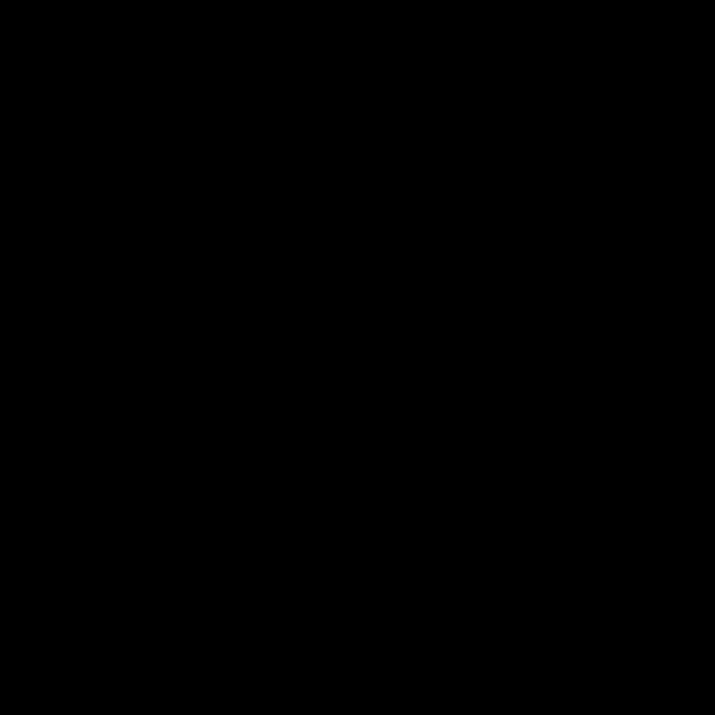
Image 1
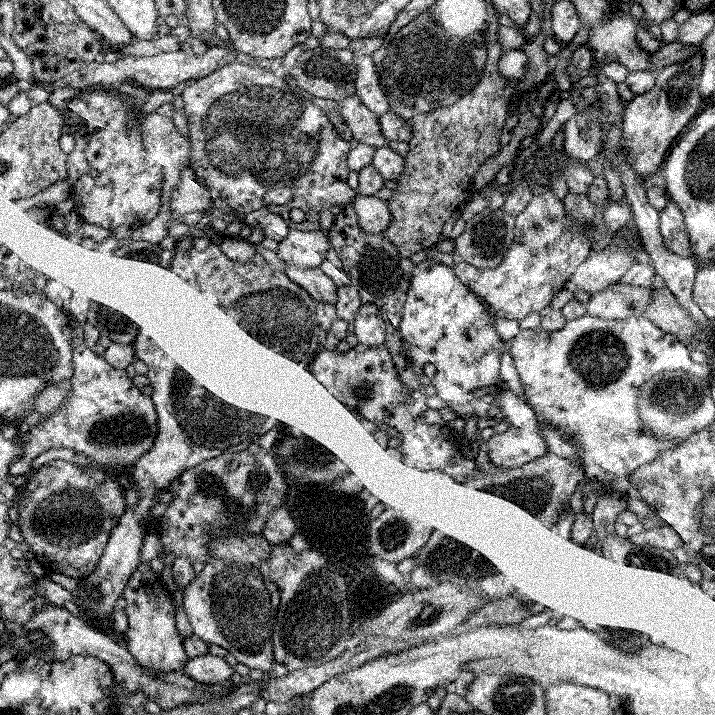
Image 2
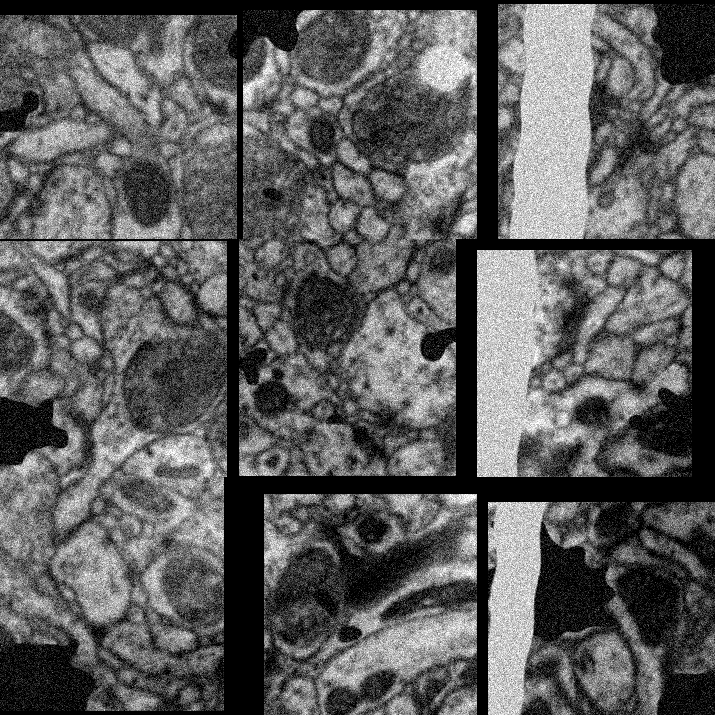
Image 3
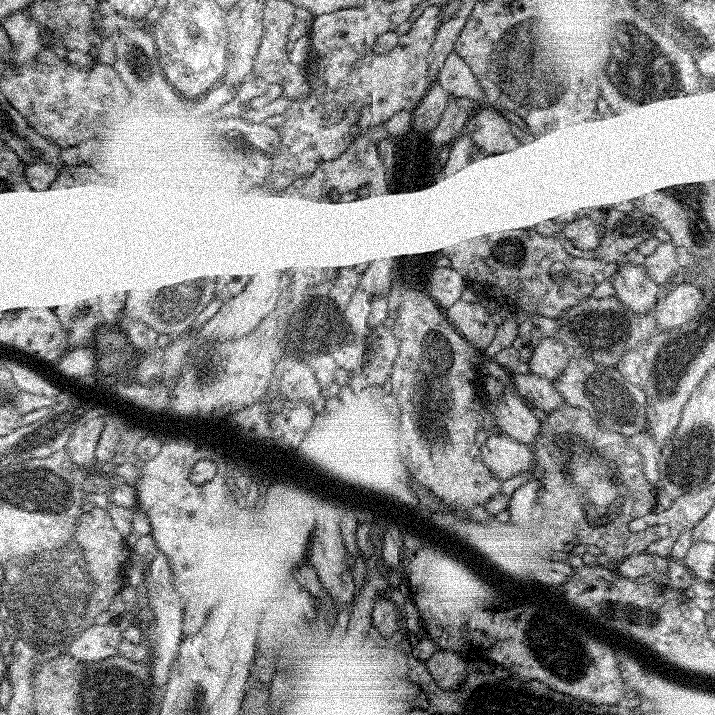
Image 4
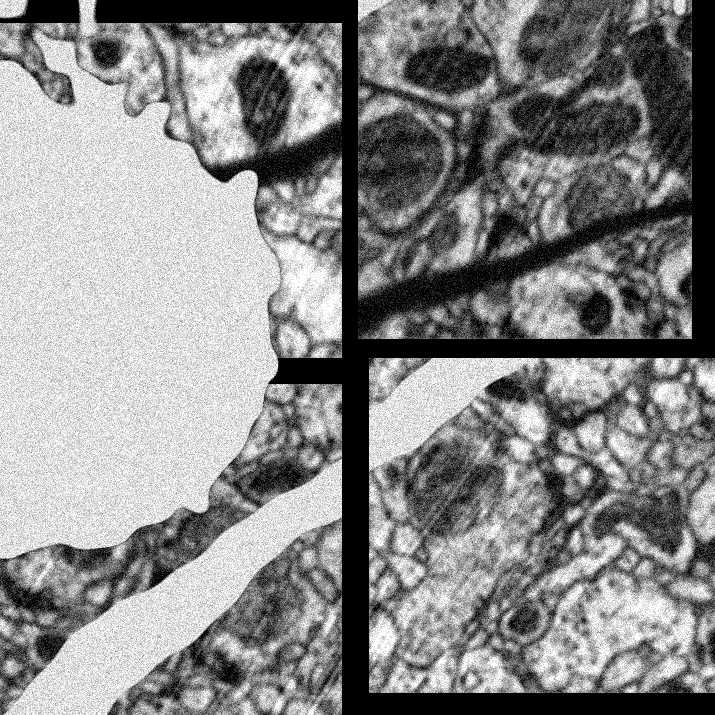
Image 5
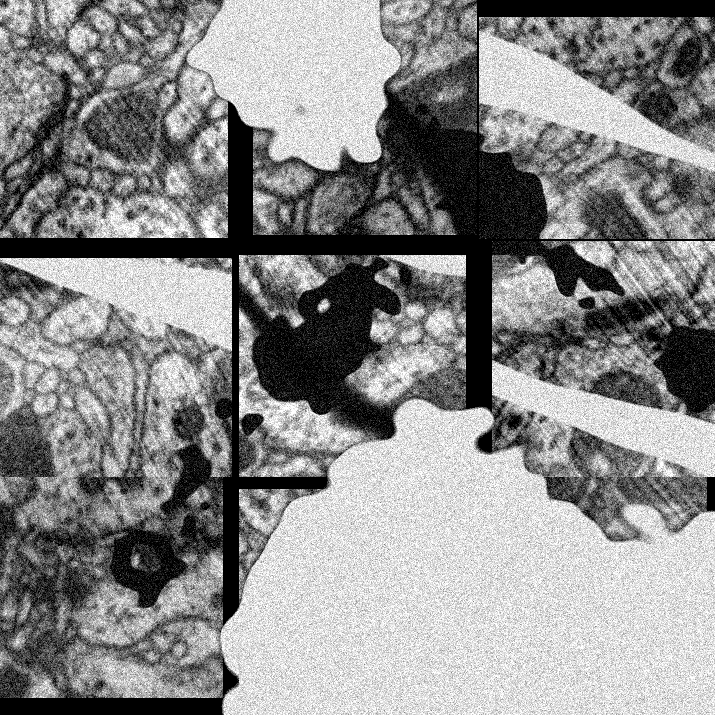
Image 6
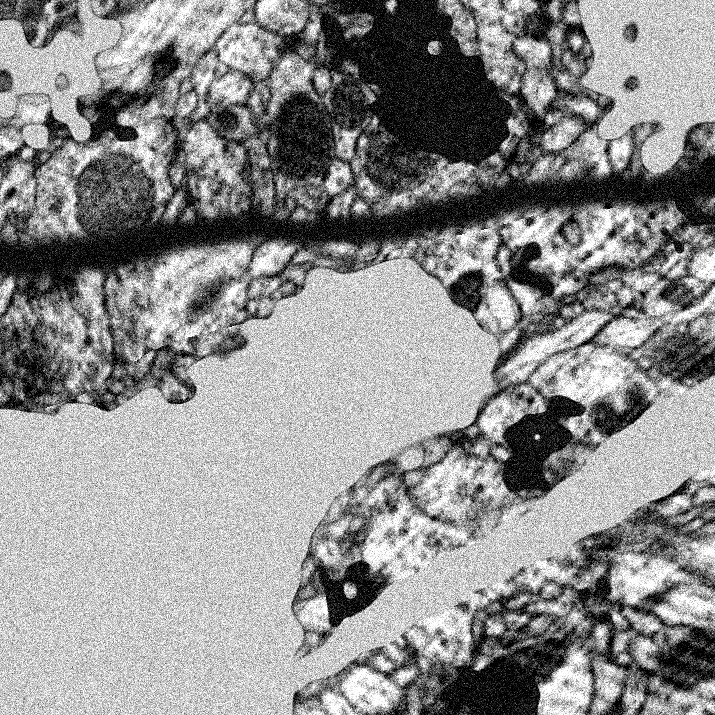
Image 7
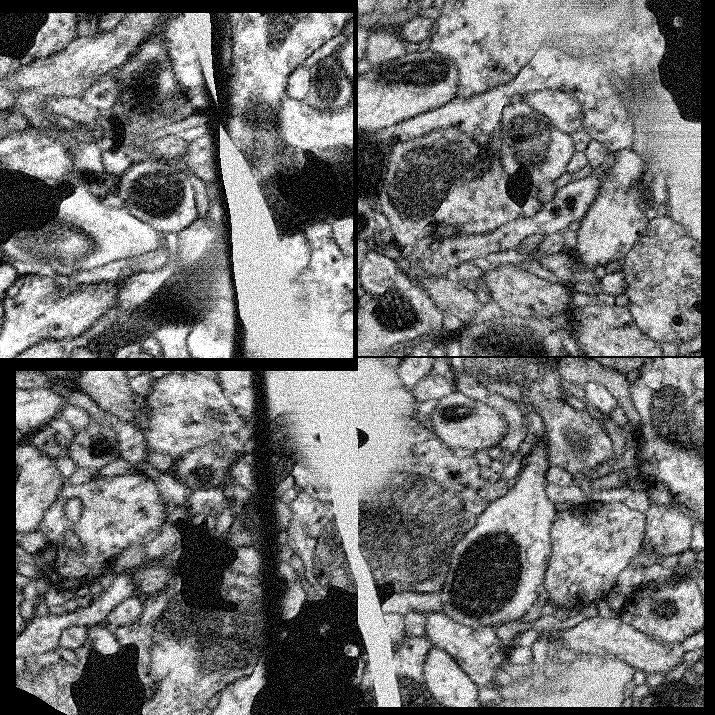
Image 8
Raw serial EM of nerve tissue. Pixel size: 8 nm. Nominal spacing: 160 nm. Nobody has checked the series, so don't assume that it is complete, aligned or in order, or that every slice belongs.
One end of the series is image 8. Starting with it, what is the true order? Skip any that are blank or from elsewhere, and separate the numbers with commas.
8, 3, 2, 5, 6, 7, 4

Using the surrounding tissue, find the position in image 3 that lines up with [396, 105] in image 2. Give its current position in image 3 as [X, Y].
[370, 164]

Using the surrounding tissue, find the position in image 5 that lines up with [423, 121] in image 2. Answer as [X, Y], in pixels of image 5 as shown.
[451, 534]

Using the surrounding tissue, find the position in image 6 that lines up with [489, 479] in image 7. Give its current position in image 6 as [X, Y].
[469, 83]

